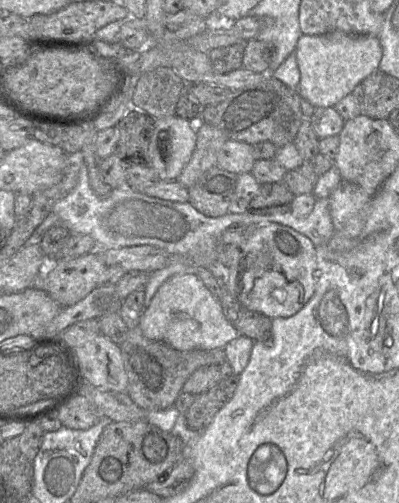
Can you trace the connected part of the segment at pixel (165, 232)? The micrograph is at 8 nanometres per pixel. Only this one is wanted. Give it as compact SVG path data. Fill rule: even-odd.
M83 163L80 168L76 186L68 195L54 204L52 207L52 213L54 213L63 222L63 226L66 227L71 234L85 234L93 238L94 251L90 253L103 253L109 249L122 248L126 246L150 245L163 249L171 255L171 263L169 265L152 272L150 275L150 279L144 289L145 298L143 312L149 307L156 292L168 278L177 274L195 273L195 268L197 267L190 263L190 259L188 259L187 254L199 243L201 239L205 237L215 237L219 240L222 233L231 225L253 224L255 226L260 226L262 224L279 223L290 227L309 238L315 247L326 244L335 233L329 212L329 198L316 199L312 211L306 217L296 217L291 212L272 215L255 215L248 212L234 214L228 212L222 216L209 217L200 213L188 201L173 202L160 199L135 191L129 187L112 189L108 197L99 197L90 186L88 169L85 163Z

